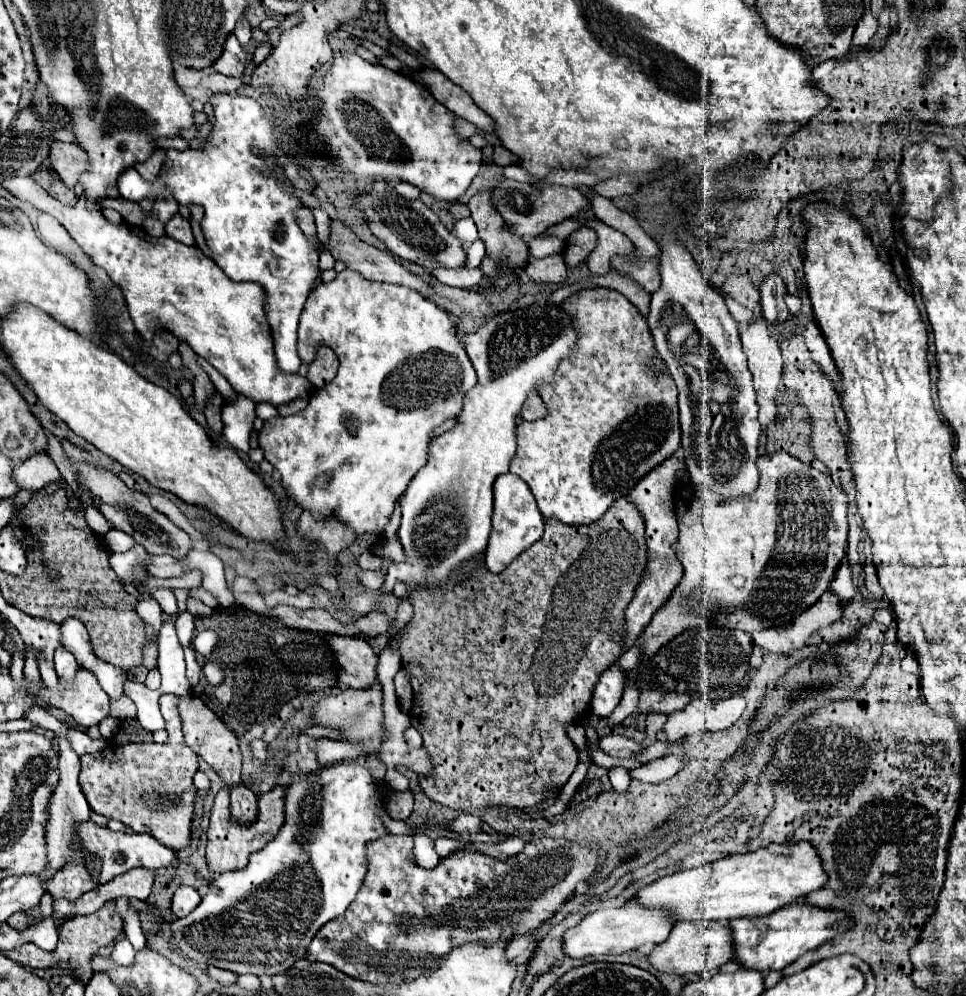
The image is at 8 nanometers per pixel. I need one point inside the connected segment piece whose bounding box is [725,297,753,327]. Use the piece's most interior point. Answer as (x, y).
(743, 316)

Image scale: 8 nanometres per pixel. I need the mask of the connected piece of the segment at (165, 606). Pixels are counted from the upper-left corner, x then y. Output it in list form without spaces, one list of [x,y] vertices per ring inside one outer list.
[[[157,589],[151,595],[159,601],[159,605],[161,605],[161,609],[165,613],[171,613],[173,615],[177,611],[177,599],[175,599],[175,595],[173,595],[171,589]]]

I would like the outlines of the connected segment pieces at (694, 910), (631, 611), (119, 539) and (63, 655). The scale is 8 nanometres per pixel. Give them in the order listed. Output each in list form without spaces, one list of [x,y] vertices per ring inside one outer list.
[[[769,843],[757,851],[727,855],[719,861],[661,877],[643,887],[635,899],[645,907],[673,907],[679,921],[709,919],[729,923],[739,917],[771,915],[793,901],[803,901],[825,883],[827,873],[813,843]]]
[[[669,457],[663,463],[663,467],[657,467],[657,471],[651,471],[647,475],[647,479],[641,479],[641,483],[637,483],[637,489],[633,489],[629,493],[629,499],[633,499],[633,503],[637,503],[637,507],[643,513],[643,519],[645,519],[649,563],[647,563],[647,571],[645,571],[647,575],[639,583],[639,587],[635,591],[635,597],[631,599],[631,603],[629,603],[627,611],[625,611],[623,651],[627,651],[635,643],[635,639],[651,623],[653,613],[657,613],[667,603],[667,599],[671,597],[671,593],[675,591],[675,587],[683,579],[683,567],[675,559],[675,551],[673,551],[673,543],[679,537],[677,515],[675,515],[675,509],[673,509],[673,483],[675,483],[675,473],[679,469],[685,469],[685,463],[675,459],[675,457]]]
[[[111,529],[104,536],[104,542],[112,553],[122,553],[131,549],[136,541],[122,531]]]
[[[59,647],[55,651],[55,671],[57,671],[59,679],[63,679],[65,683],[73,683],[73,679],[77,675],[77,669],[79,669],[79,665],[73,659],[73,655],[69,651],[65,651],[65,649]]]

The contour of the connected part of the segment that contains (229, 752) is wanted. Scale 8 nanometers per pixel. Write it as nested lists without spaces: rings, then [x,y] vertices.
[[[193,695],[179,697],[177,709],[179,709],[181,721],[183,721],[183,733],[185,733],[187,745],[199,757],[203,757],[225,779],[225,783],[229,783],[229,787],[237,785],[241,781],[241,751],[239,751],[235,733],[229,731],[225,727],[225,723],[221,719],[217,719],[217,715],[199,697],[193,697]]]

